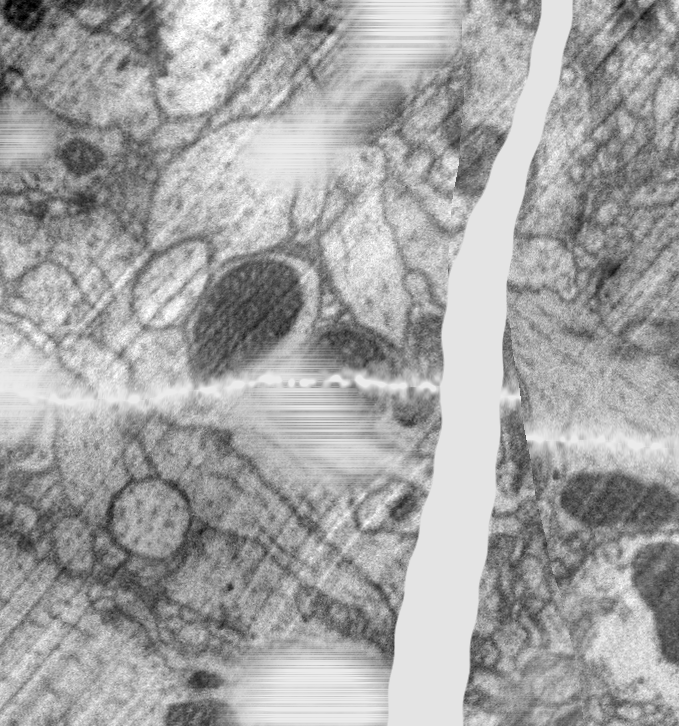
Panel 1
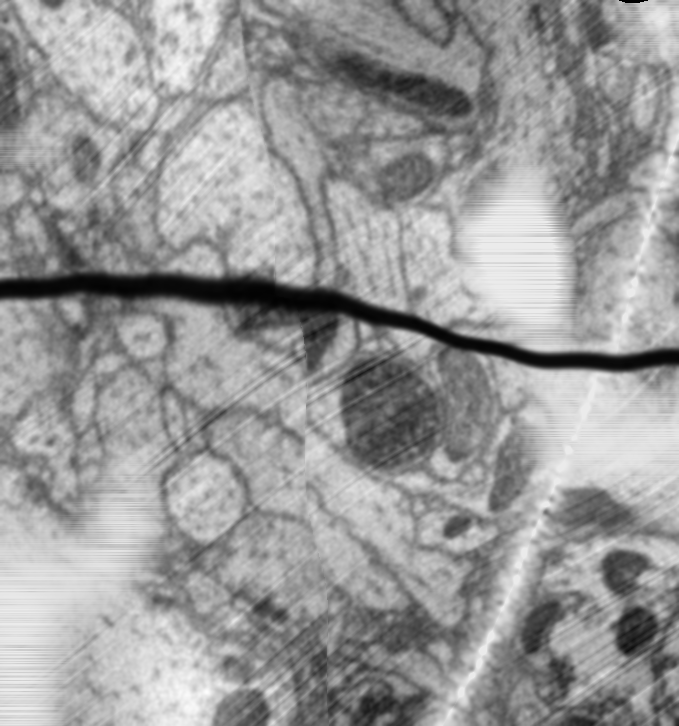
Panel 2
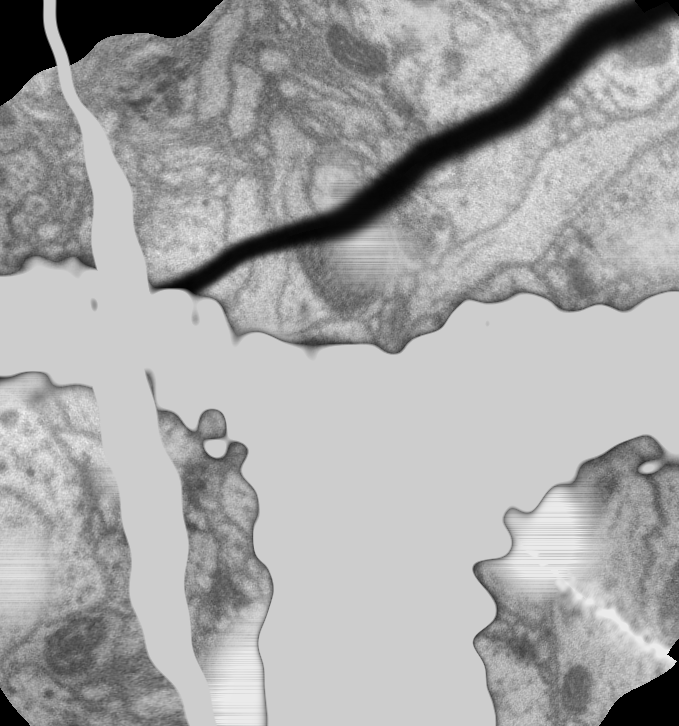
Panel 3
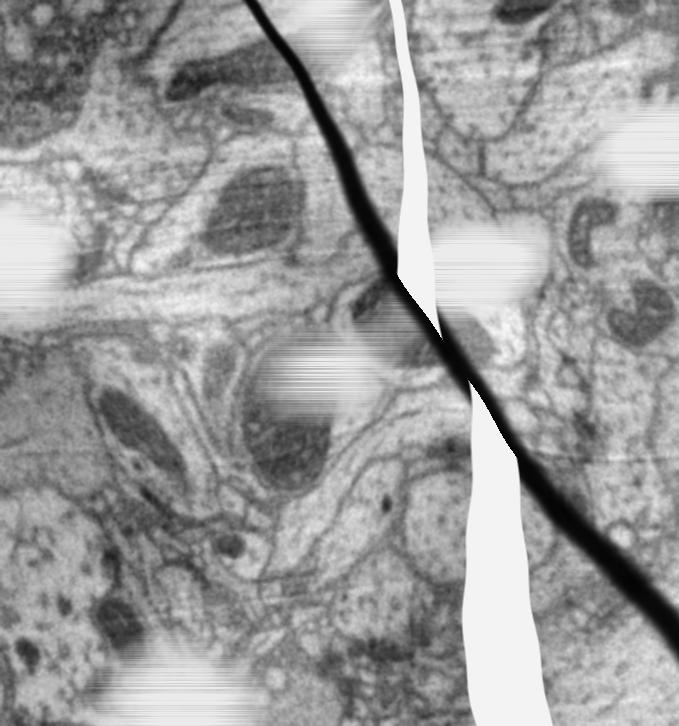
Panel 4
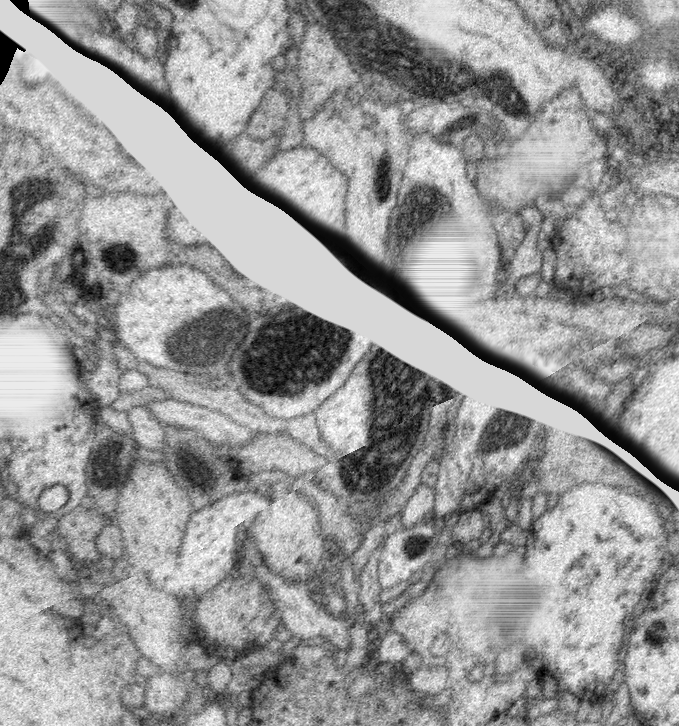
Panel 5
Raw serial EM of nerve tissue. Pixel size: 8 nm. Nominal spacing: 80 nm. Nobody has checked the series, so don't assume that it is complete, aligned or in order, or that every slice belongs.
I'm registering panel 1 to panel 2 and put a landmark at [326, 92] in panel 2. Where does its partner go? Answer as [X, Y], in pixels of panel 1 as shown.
[330, 48]

